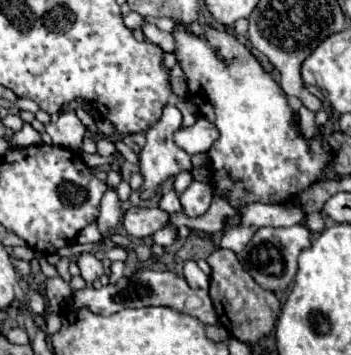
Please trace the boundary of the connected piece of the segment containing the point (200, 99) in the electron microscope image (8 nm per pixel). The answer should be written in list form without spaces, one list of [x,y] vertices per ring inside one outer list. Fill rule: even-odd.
[[[178,24],[174,32],[178,46],[176,58],[186,74],[190,96],[194,96],[190,100],[200,110],[200,116],[220,130],[220,138],[208,152],[214,176],[212,184],[230,192],[228,196],[234,208],[248,202],[282,204],[314,184],[328,164],[320,136],[312,142],[304,140],[284,92],[236,36],[212,30],[210,26],[206,26],[206,36],[210,36],[210,44],[220,48],[220,52],[214,52],[206,40],[182,32],[182,24]],[[222,56],[242,56],[242,64],[238,64],[238,68],[226,68]]]

